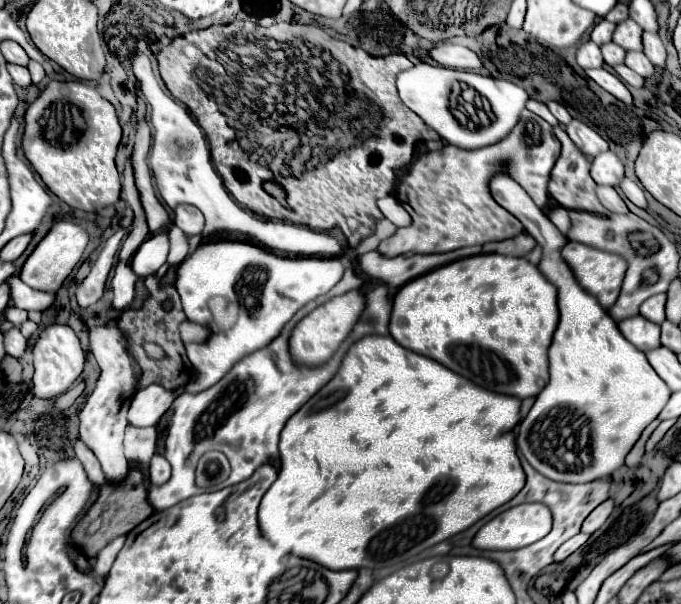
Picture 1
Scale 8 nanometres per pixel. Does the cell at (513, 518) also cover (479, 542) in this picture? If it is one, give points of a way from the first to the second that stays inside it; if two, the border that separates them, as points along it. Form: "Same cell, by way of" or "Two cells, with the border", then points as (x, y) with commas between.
Same cell, by way of (507, 521)

